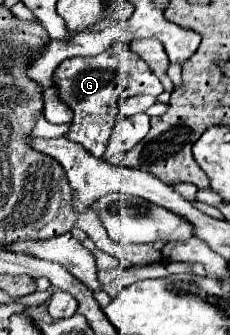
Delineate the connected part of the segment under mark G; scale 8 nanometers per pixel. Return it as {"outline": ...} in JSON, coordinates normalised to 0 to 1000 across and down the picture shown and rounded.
{"outline":[[[509,125],[465,155],[422,167],[335,167],[274,179],[265,197],[239,209],[239,251],[274,304],[326,334],[317,376],[300,388],[300,412],[370,436],[404,466],[439,472],[474,406],[509,370],[526,334],[526,299],[561,287],[535,239],[604,239],[604,281],[665,281],[691,287],[709,275],[700,245],[665,227],[639,185],[604,173],[604,161],[570,155],[561,131]]]}

